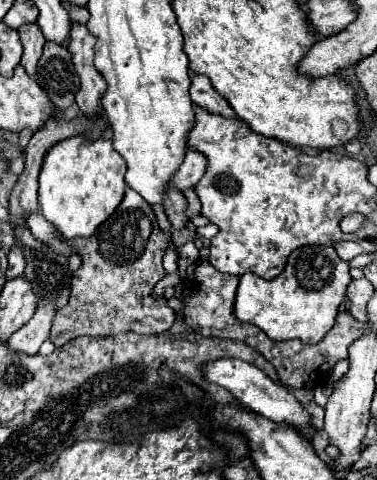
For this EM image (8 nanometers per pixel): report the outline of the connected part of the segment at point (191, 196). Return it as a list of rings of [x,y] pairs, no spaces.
[[[193,188],[184,191],[183,194],[188,201],[187,213],[190,214],[188,217],[192,218],[201,212],[201,203]]]

